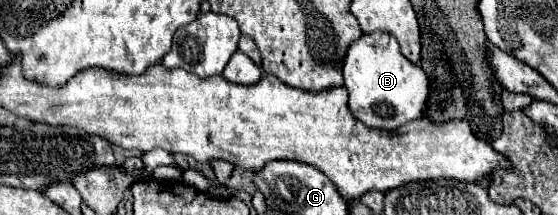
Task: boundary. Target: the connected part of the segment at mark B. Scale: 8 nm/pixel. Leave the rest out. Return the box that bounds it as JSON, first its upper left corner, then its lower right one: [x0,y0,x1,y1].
[342,32,430,130]

